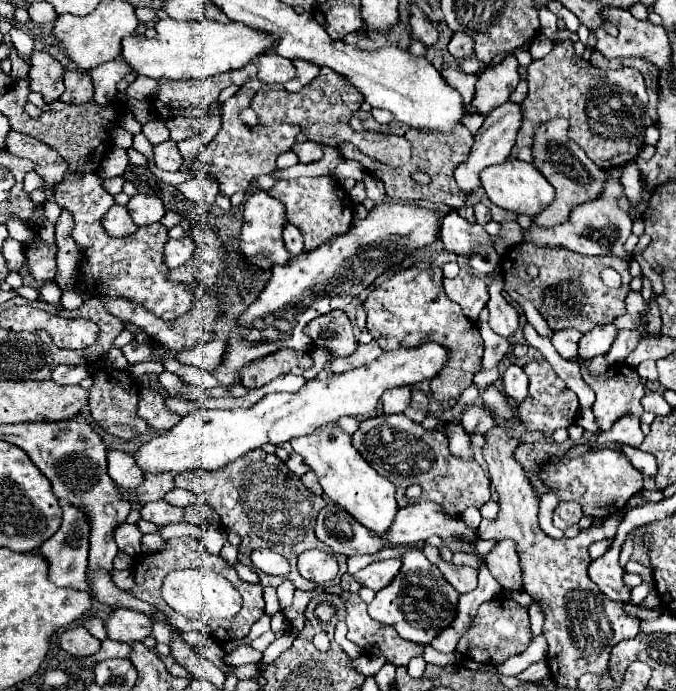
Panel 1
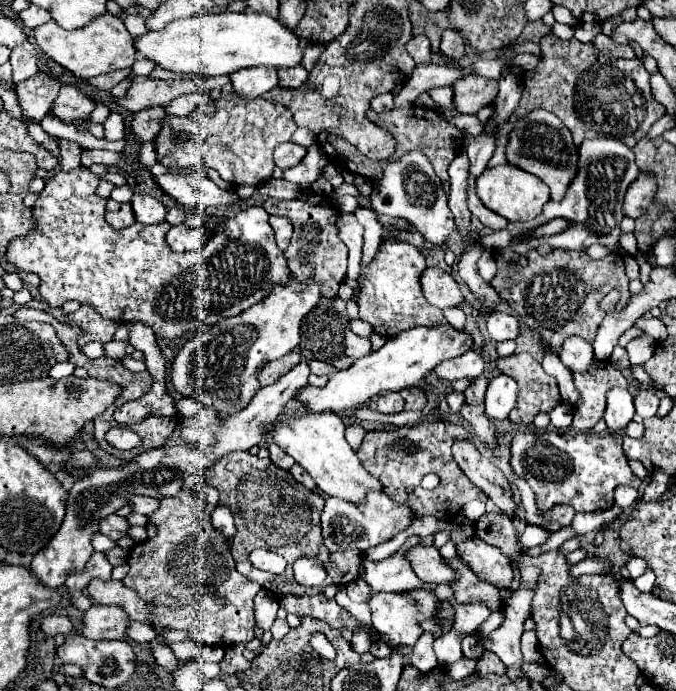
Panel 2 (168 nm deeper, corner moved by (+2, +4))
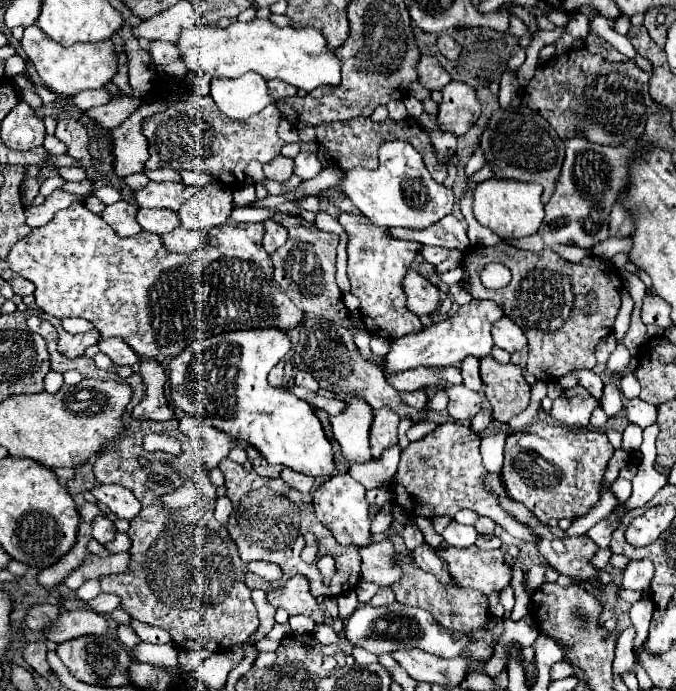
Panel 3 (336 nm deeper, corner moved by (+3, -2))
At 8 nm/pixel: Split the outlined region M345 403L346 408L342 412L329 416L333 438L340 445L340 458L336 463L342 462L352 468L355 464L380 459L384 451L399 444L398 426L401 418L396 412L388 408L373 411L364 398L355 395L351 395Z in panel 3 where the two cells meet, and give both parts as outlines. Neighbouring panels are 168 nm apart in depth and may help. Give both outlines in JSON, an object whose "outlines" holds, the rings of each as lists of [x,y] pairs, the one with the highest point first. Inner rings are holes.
{"outlines":[[[[351,395],[346,400],[346,408],[330,415],[334,440],[340,445],[340,458],[336,463],[344,463],[348,468],[355,464],[365,464],[373,459],[369,443],[369,433],[374,411],[364,398]]],[[[388,408],[374,411],[374,418],[369,433],[369,443],[373,459],[380,459],[384,451],[399,444],[398,414]]]]}

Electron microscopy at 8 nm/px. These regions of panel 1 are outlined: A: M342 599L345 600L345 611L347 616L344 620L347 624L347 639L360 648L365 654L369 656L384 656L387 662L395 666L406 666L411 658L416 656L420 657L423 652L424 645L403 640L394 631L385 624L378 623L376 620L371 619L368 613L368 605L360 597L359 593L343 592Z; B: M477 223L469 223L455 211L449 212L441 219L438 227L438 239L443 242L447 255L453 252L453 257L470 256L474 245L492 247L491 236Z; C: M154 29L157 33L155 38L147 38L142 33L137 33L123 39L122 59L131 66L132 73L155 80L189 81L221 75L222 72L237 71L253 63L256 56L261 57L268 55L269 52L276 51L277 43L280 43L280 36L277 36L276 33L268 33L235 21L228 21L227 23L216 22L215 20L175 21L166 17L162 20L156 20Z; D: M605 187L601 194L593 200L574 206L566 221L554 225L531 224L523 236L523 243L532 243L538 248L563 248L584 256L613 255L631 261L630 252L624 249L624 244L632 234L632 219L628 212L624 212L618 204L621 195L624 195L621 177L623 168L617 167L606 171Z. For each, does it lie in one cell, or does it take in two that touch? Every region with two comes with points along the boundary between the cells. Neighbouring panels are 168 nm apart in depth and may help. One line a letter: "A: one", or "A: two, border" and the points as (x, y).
A: one
B: one
C: one
D: one

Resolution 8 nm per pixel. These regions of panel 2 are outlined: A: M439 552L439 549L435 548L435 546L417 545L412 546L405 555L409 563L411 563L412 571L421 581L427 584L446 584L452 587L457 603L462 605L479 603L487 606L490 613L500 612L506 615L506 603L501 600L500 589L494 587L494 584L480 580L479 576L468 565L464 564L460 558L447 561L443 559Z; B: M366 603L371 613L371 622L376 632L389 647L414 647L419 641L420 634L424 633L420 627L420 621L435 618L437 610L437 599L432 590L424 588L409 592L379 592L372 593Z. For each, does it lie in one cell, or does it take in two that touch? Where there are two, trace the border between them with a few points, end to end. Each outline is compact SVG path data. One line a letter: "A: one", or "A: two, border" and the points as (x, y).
A: two, border (448, 561), (447, 563), (456, 572), (456, 578), (451, 583), (452, 586)
B: one

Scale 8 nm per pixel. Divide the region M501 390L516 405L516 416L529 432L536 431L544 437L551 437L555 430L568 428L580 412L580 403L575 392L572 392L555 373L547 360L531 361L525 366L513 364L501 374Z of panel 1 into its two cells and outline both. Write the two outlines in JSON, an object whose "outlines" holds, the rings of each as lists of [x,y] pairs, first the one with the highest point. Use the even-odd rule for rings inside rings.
{"outlines":[[[[547,360],[531,361],[523,367],[527,379],[529,379],[528,395],[523,402],[516,405],[516,416],[519,422],[529,432],[536,431],[544,437],[551,437],[555,430],[568,428],[572,425],[580,412],[580,403],[575,392],[572,392],[555,373],[554,368]]],[[[513,364],[501,374],[503,387],[501,390],[512,403],[519,405],[528,395],[529,379],[527,379],[522,366]]]]}

